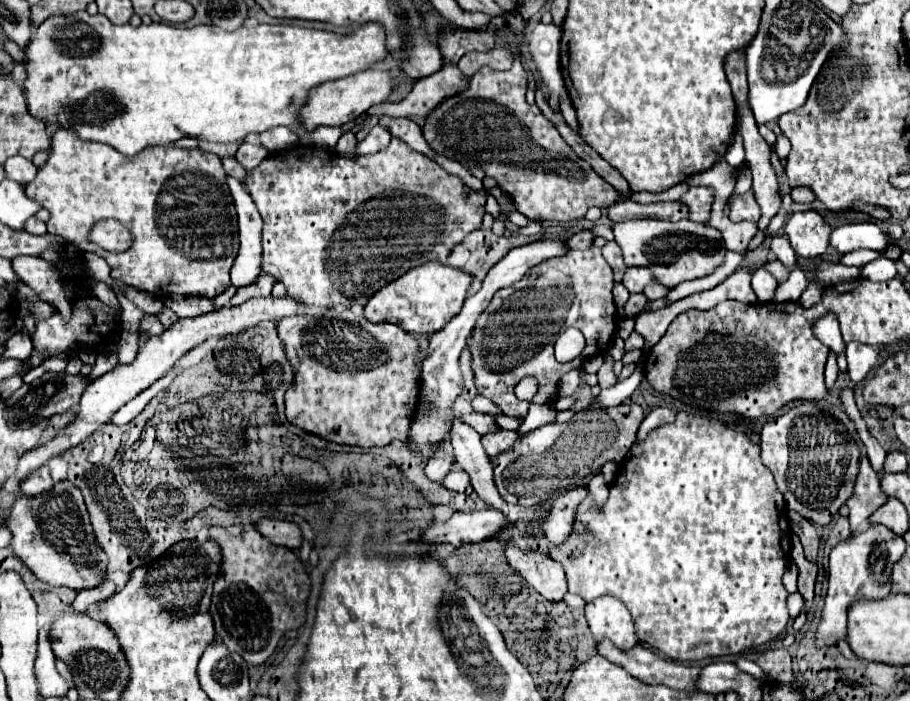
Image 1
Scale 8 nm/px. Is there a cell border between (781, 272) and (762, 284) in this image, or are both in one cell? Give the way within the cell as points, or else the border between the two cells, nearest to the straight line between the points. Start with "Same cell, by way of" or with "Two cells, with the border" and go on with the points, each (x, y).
Two cells, with the border (764, 270), (769, 271), (770, 275), (772, 275), (772, 277), (775, 277), (779, 283)

